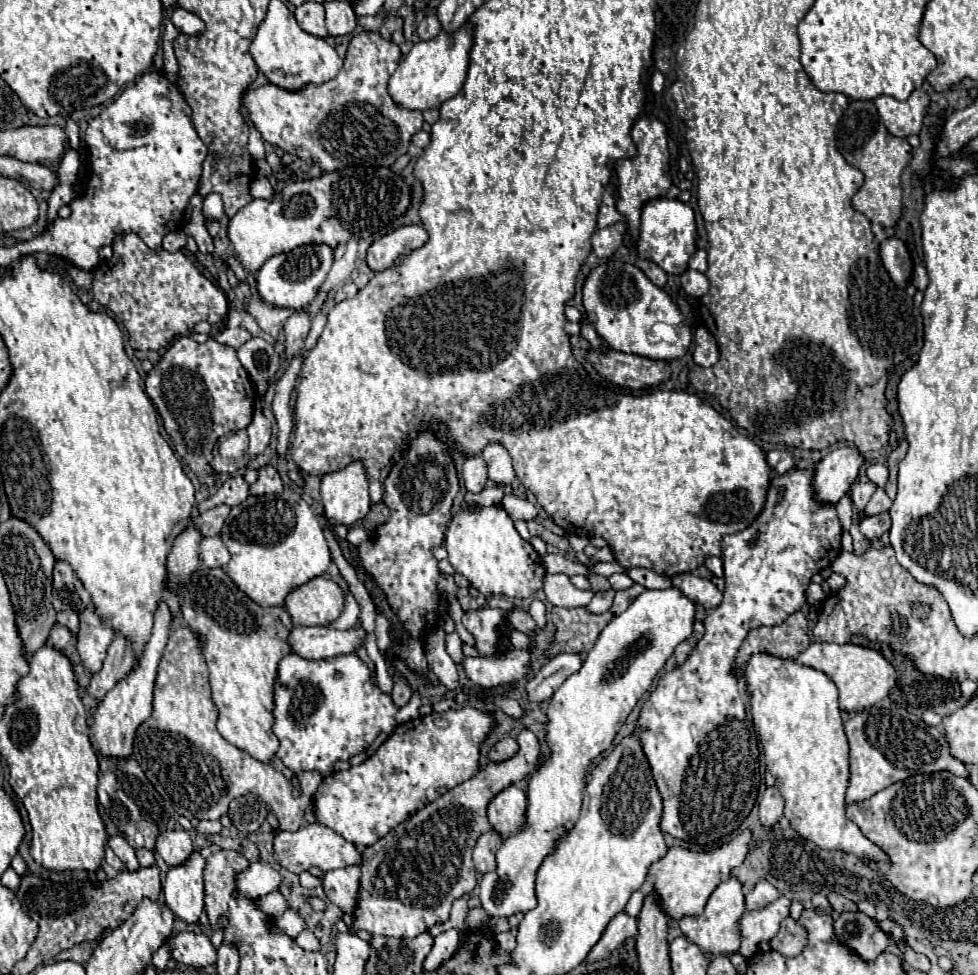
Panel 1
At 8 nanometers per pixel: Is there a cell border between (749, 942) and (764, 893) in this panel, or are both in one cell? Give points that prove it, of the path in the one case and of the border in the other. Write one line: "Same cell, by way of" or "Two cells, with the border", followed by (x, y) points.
Two cells, with the border (746, 911), (763, 909), (782, 895)

